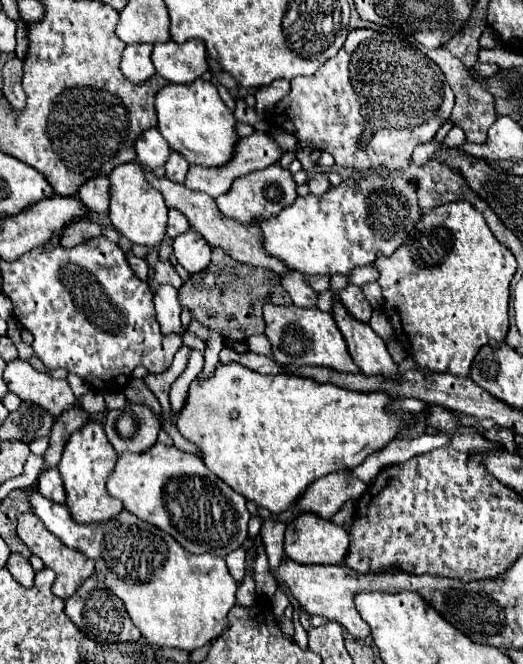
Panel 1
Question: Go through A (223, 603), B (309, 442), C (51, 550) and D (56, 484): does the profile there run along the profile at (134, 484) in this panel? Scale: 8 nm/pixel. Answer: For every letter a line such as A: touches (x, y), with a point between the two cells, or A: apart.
A: touches (171, 536)
B: touches (223, 479)
C: apart
D: apart

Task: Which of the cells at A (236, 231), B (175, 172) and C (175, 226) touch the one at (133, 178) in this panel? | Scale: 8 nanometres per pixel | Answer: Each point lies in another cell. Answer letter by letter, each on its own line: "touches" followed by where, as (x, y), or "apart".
A: touches (153, 186)
B: apart
C: touches (166, 223)

